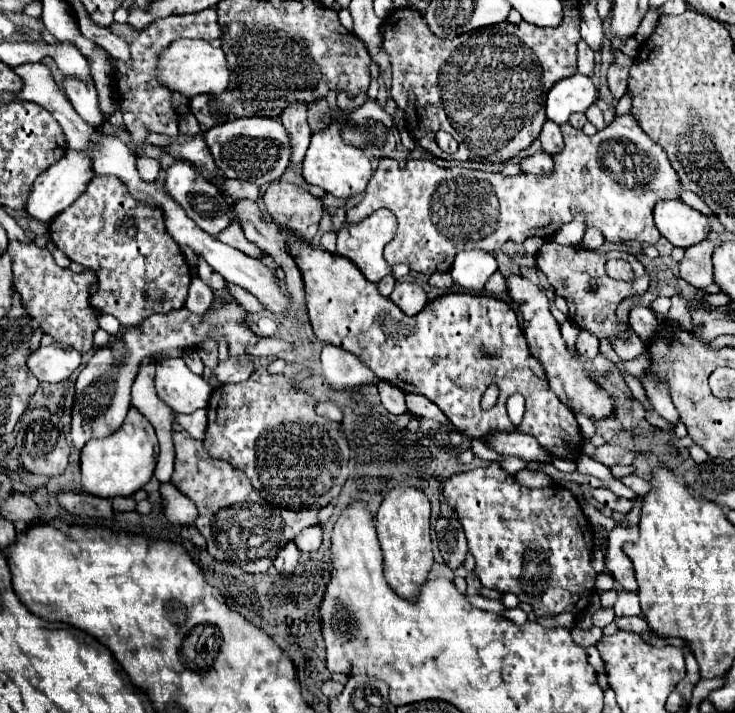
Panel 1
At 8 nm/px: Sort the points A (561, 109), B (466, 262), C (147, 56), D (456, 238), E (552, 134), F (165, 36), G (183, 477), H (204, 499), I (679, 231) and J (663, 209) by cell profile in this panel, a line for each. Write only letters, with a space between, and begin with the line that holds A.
A
B
C F
D
E
G H
I J

